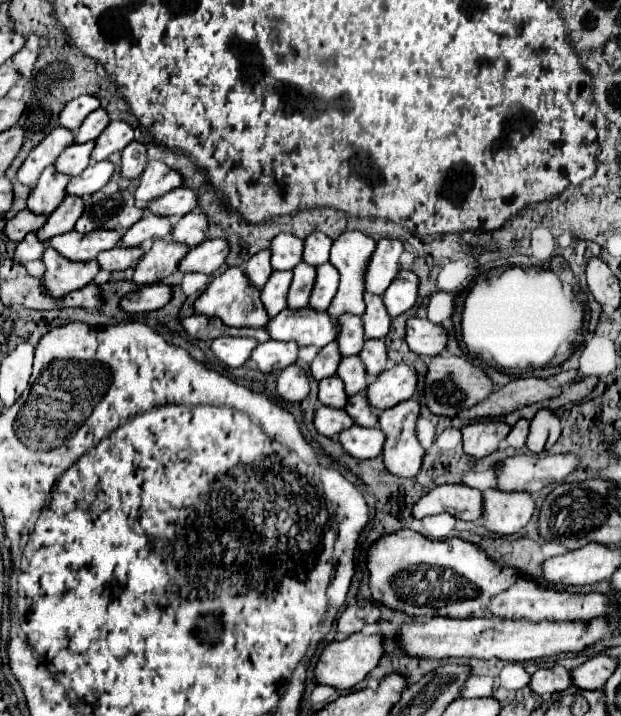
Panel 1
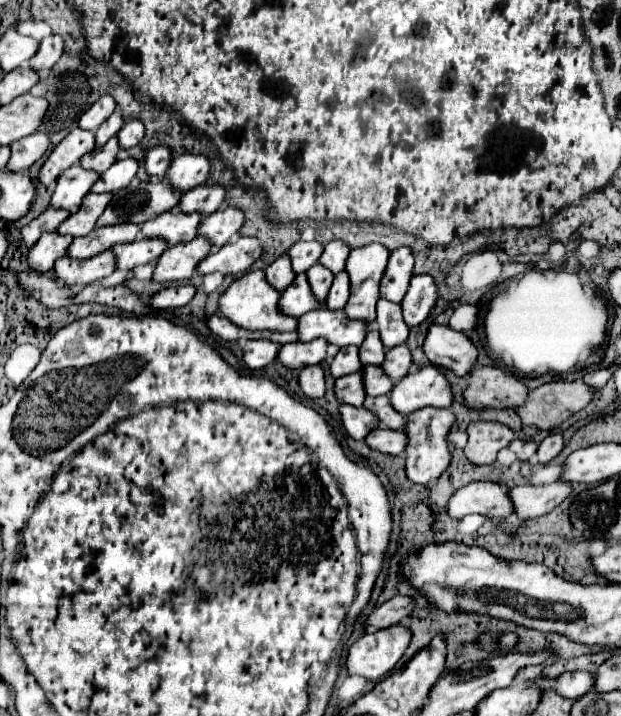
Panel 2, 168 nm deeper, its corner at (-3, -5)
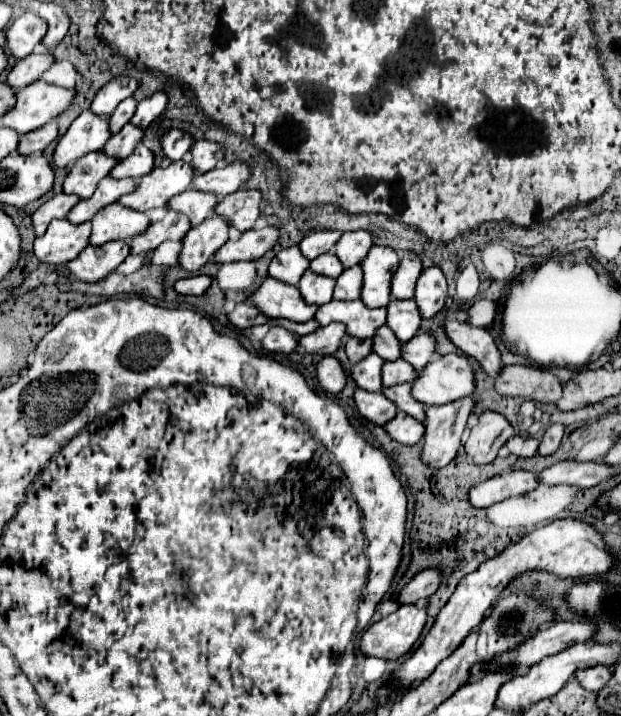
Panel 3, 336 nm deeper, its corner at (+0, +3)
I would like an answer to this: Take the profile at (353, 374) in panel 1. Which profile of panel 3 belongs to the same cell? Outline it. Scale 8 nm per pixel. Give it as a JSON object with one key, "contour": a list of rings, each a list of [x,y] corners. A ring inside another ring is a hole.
{"contour":[[[404,359],[398,361],[386,361],[384,369],[382,369],[382,381],[384,387],[392,387],[392,385],[400,385],[404,381],[412,383],[418,377],[416,369],[412,365],[408,365]]]}

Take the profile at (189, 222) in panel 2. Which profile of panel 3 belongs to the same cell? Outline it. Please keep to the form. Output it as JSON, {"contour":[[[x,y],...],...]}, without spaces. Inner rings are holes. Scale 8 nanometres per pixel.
{"contour":[[[198,189],[180,193],[178,197],[174,197],[174,201],[170,201],[170,209],[186,213],[192,225],[200,225],[216,205],[218,197],[214,193],[204,193]]]}

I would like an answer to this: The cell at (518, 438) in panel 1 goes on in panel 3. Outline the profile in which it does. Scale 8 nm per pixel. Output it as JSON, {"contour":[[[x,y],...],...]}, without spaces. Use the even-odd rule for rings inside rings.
{"contour":[[[514,435],[514,437],[506,443],[506,447],[510,449],[512,455],[518,455],[518,457],[534,457],[536,451],[538,451],[538,439]]]}

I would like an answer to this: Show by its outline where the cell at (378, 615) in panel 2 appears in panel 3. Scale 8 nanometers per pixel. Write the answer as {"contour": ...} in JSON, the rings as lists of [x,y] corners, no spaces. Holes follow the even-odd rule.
{"contour":[[[430,567],[420,571],[398,595],[398,601],[402,605],[406,603],[416,603],[420,599],[428,599],[432,593],[436,593],[436,589],[440,587],[440,579],[442,579],[442,571],[438,567]]]}

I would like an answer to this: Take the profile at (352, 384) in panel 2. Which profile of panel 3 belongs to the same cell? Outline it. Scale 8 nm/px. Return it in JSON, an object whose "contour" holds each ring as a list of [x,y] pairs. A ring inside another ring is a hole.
{"contour":[[[370,353],[370,357],[362,359],[352,367],[352,377],[358,383],[358,387],[366,391],[380,391],[382,389],[382,365],[384,359],[376,353]]]}

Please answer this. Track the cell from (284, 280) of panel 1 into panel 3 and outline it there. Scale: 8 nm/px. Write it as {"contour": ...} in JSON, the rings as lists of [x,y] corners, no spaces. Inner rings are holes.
{"contour":[[[306,271],[302,275],[302,281],[298,283],[298,289],[304,297],[306,303],[318,303],[318,305],[324,305],[324,303],[330,303],[332,301],[332,291],[334,291],[334,285],[336,281],[330,279],[330,277],[324,277],[324,275],[318,275],[314,271]]]}

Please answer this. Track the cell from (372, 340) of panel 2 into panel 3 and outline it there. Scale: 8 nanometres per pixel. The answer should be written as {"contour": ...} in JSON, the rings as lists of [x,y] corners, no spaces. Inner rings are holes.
{"contour":[[[388,325],[378,329],[378,333],[374,335],[374,353],[378,353],[386,361],[396,361],[400,359],[400,349],[402,343],[398,341],[398,337]]]}

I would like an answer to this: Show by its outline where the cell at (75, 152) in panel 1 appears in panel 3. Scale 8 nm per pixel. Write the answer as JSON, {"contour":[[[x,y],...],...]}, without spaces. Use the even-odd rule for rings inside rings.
{"contour":[[[128,123],[128,125],[124,125],[124,129],[120,133],[110,137],[108,145],[102,151],[114,153],[114,157],[118,157],[118,159],[126,159],[128,155],[132,155],[132,151],[142,141],[142,137],[144,137],[144,129]]]}

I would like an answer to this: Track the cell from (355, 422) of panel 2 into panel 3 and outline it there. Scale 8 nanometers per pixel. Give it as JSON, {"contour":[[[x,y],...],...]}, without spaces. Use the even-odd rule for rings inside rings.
{"contour":[[[358,389],[354,393],[354,401],[358,405],[360,415],[364,415],[368,421],[378,423],[378,425],[384,425],[390,419],[394,419],[398,411],[394,401],[390,401],[384,393],[370,393],[370,391]]]}

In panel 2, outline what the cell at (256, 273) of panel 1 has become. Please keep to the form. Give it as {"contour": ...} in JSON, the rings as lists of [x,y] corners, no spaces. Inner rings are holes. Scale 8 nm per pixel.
{"contour":[[[281,255],[277,257],[267,269],[265,269],[265,279],[271,287],[275,287],[277,291],[285,289],[285,285],[289,285],[289,281],[293,281],[295,273],[293,269],[289,269],[289,257]]]}

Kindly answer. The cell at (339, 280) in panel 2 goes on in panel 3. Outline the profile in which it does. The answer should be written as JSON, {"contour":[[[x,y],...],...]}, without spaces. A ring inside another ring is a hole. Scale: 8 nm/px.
{"contour":[[[350,267],[342,273],[342,277],[336,279],[336,289],[334,289],[334,299],[340,301],[354,301],[360,299],[362,293],[362,267]]]}

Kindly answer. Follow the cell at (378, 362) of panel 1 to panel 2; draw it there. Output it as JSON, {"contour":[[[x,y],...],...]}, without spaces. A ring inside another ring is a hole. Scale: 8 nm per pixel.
{"contour":[[[397,345],[385,351],[385,361],[381,363],[381,369],[393,383],[405,377],[409,373],[409,367],[411,367],[411,353],[407,345]]]}

